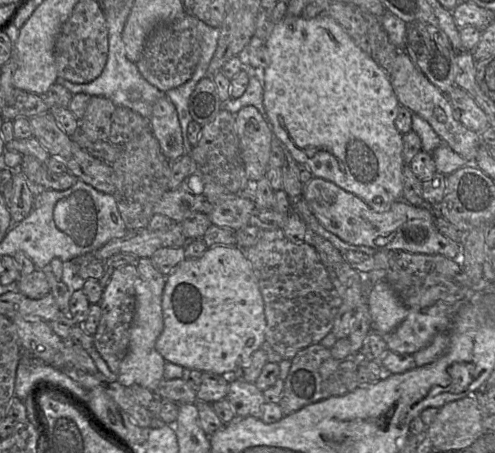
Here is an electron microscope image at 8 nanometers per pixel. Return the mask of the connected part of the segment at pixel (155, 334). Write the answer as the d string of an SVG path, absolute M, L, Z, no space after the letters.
M141 257L137 264L135 281L135 312L130 327L128 352L120 363L118 382L125 386L138 384L154 392L159 382L164 379L165 360L156 350L156 341L164 329L162 298L166 284L164 276L153 264L151 258Z

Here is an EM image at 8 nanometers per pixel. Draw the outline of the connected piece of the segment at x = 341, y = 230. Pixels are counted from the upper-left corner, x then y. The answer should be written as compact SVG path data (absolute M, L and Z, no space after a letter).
M315 176L304 184L302 191L311 212L321 225L347 243L368 246L377 251L440 254L451 259L460 257L460 242L439 232L435 224L435 209L432 207L414 206L398 200L391 203L388 210L376 211L355 194Z

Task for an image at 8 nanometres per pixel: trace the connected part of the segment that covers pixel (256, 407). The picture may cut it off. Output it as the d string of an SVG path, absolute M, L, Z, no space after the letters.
M234 380L229 383L226 399L233 405L239 417L254 417L261 419L264 400L263 391L254 383Z

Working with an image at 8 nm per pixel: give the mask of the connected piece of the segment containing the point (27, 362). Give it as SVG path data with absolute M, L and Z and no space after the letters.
M21 348L21 359L16 369L14 395L24 401L28 396L31 396L39 384L46 381L59 384L70 389L76 395L87 398L87 394L81 390L81 385L78 382Z

